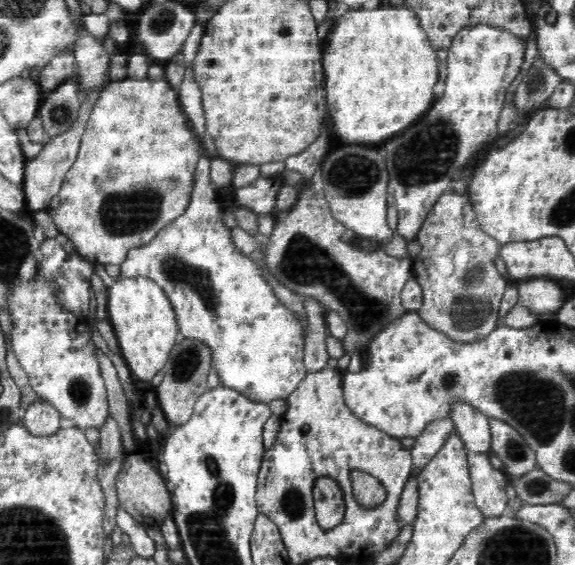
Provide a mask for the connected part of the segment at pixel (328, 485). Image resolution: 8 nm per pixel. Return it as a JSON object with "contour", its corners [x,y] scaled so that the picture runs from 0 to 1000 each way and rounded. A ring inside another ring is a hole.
{"contour":[[[560,844],[550,851],[543,876],[548,913],[560,936],[577,936],[597,920],[600,887],[584,851]]]}

